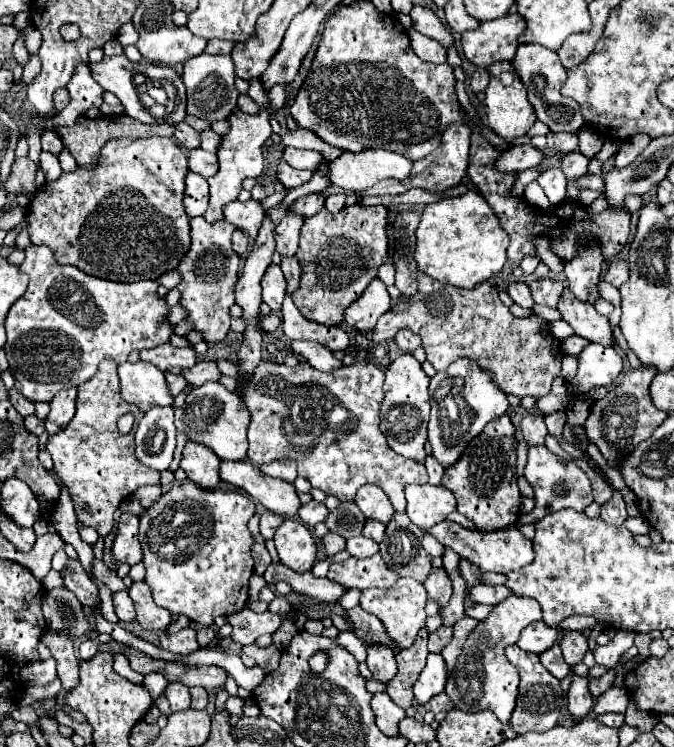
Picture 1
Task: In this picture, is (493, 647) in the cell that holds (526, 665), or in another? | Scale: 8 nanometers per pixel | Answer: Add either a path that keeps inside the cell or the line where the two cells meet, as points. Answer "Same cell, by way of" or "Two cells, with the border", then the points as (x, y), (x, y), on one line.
Two cells, with the border (516, 704), (520, 689), (520, 675), (517, 668), (511, 665), (511, 662), (507, 659), (504, 650), (509, 645), (517, 644)

